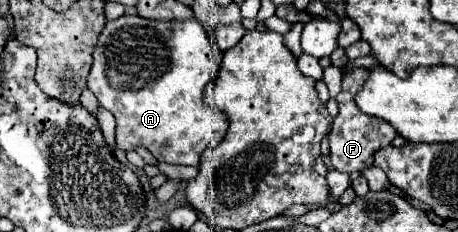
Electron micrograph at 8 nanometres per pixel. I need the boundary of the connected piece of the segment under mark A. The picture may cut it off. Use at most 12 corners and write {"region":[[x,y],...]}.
{"region":[[202,24],[104,26],[88,88],[116,146],[198,166],[228,118]]}

